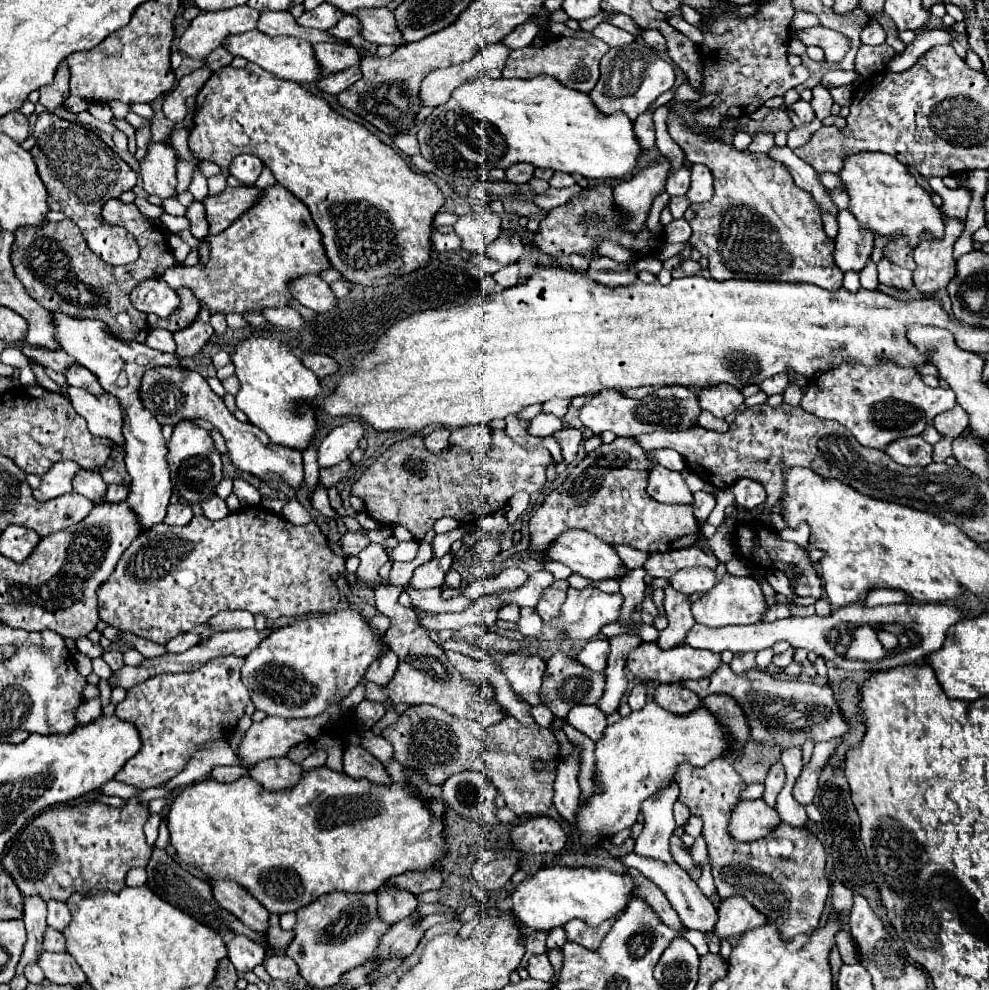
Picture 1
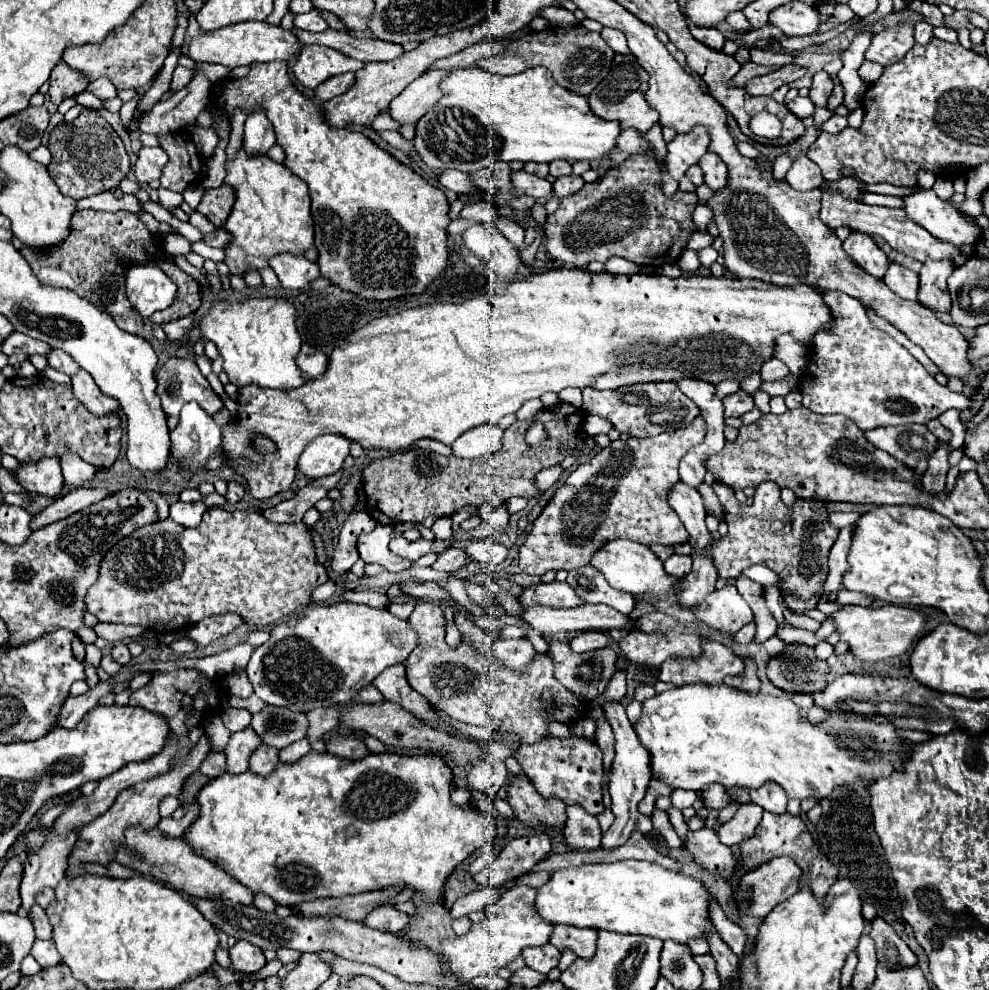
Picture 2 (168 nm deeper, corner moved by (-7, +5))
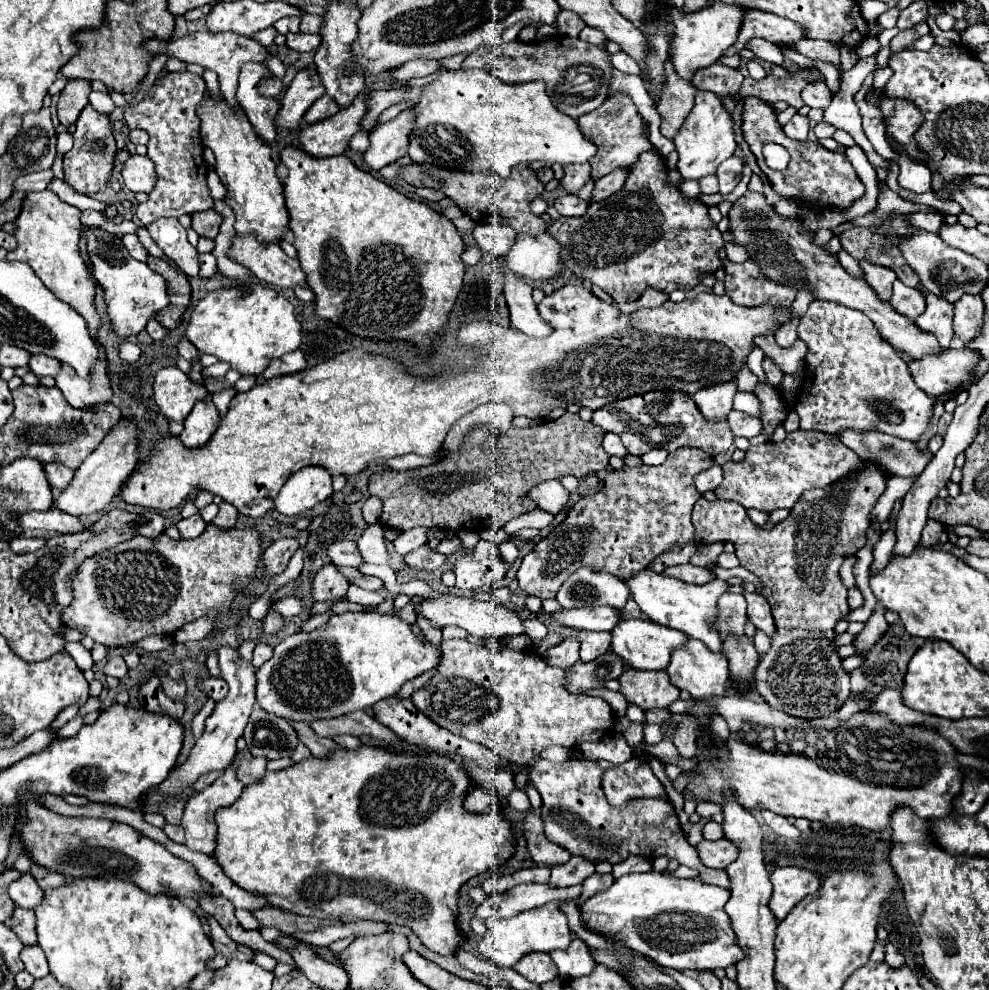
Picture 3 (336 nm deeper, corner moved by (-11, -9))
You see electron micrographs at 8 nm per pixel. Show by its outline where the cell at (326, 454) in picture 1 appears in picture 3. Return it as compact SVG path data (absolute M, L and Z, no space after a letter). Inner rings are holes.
M302 468L286 480L278 500L274 500L274 510L284 516L298 516L316 504L332 496L332 476L324 468Z

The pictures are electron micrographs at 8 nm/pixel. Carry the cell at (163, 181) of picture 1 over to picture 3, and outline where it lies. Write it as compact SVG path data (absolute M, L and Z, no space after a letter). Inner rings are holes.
M132 154L122 166L124 186L132 192L150 192L156 182L154 162L148 156Z

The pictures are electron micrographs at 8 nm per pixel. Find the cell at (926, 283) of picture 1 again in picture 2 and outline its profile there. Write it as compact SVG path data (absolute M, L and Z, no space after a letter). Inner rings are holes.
M930 258L924 262L920 270L920 290L918 290L918 302L932 310L950 310L950 292L948 292L948 276L954 270L954 262L930 262Z

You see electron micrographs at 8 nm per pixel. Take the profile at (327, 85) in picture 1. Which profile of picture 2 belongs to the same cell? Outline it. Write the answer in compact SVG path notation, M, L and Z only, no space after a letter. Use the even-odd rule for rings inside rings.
M354 72L338 74L338 76L322 82L322 84L316 88L316 98L322 100L322 102L326 102L326 100L330 100L330 98L334 98L334 96L340 96L340 94L344 94L346 90L350 90L350 88L354 86L354 82L356 82L356 74L354 74Z

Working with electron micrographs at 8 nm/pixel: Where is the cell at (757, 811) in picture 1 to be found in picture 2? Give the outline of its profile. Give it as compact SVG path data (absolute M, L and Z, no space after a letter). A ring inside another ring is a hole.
M752 802L742 804L736 816L718 828L720 842L726 846L736 846L746 838L752 838L754 830L758 828L758 822L762 820L762 814L764 810L758 804L752 804Z

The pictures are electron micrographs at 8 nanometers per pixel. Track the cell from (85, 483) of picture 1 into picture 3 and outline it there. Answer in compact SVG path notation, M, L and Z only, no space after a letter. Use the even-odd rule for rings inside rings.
M50 462L50 464L42 464L44 472L46 472L46 478L50 480L50 486L54 492L60 492L62 488L66 488L72 480L72 470L66 468L64 464L60 462Z

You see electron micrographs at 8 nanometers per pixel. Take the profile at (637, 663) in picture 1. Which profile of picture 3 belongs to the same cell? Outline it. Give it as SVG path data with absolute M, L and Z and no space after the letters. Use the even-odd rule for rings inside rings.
M622 620L612 630L610 648L632 668L636 670L664 670L670 662L670 652L686 644L686 636L674 628L658 626L650 620Z

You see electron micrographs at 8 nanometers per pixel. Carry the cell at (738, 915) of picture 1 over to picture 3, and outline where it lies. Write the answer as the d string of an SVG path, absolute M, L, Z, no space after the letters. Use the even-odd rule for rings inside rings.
M784 866L776 868L770 874L772 880L772 900L770 910L778 920L784 920L786 914L808 894L814 894L820 888L820 874L798 868L798 866Z

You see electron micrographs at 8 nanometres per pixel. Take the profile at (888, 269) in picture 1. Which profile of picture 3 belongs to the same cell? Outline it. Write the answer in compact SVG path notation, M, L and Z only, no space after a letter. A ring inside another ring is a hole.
M894 280L894 296L892 296L892 308L910 318L912 322L924 312L926 302L924 302L924 294L918 288L908 288L904 286L900 280Z

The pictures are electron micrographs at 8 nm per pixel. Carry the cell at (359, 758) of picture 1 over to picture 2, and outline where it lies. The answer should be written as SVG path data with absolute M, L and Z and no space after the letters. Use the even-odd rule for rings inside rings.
M338 736L338 738L332 738L328 744L326 744L328 752L334 754L334 756L340 756L340 758L348 758L348 760L360 760L364 756L370 754L368 746L362 742L362 740L356 740L356 738L344 738L344 736Z

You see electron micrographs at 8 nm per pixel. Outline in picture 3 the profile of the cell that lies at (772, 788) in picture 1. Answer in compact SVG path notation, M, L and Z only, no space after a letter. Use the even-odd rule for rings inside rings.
M762 810L762 818L764 818L764 822L766 822L778 836L782 836L782 838L786 838L786 840L796 840L796 838L800 836L800 830L794 828L784 816L778 816L778 814L770 812L770 810Z

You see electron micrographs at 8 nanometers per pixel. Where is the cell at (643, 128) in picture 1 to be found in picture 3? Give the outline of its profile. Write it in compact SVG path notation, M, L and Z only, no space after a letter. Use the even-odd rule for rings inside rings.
M620 168L620 170L610 172L610 174L608 174L608 176L604 176L602 180L596 180L594 190L592 190L592 196L590 196L588 204L592 204L592 202L600 202L600 200L606 200L608 196L612 196L616 190L620 190L620 188L622 188L622 184L624 184L626 176L628 176L628 170Z

